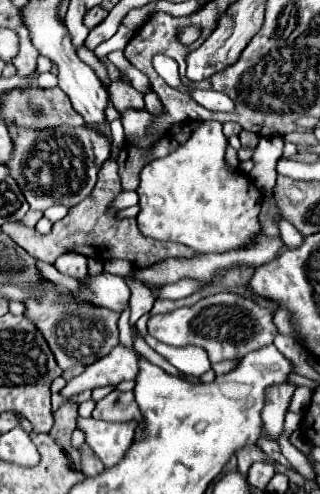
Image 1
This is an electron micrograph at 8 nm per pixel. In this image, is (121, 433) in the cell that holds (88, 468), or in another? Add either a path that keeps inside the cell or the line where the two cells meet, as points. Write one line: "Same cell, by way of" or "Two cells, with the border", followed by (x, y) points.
Two cells, with the border (85, 444), (89, 448), (89, 451), (91, 451), (91, 453), (93, 453), (93, 455), (97, 459), (100, 459), (100, 462), (105, 466), (105, 468)

